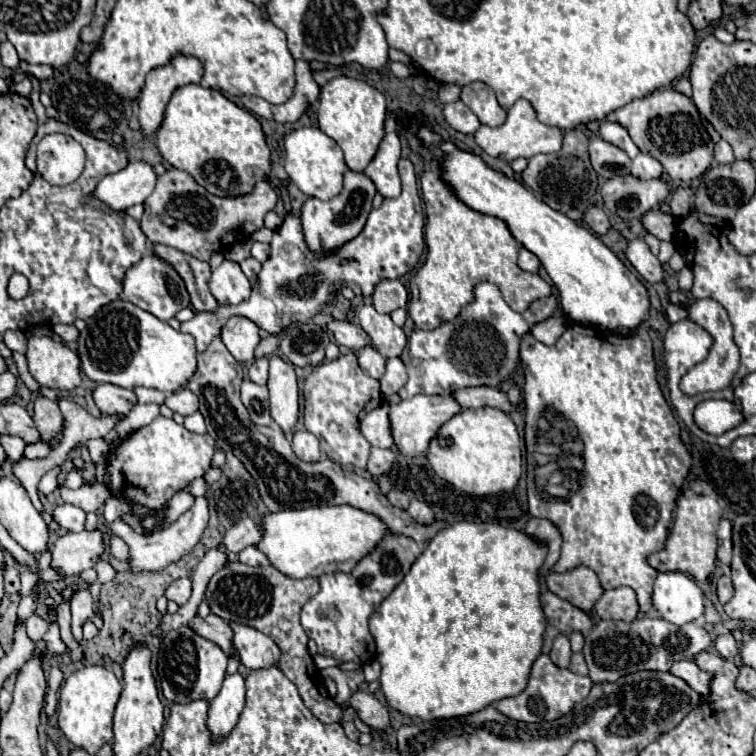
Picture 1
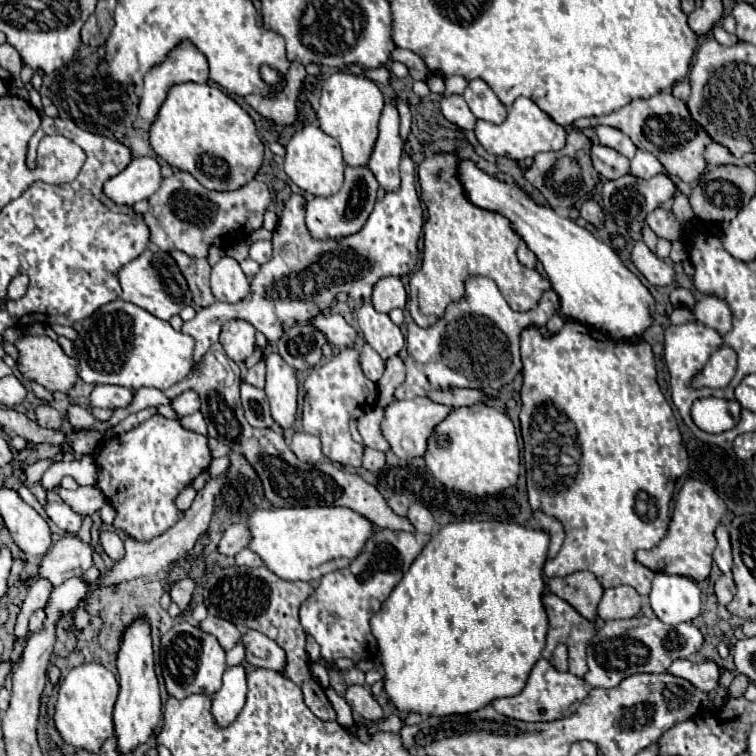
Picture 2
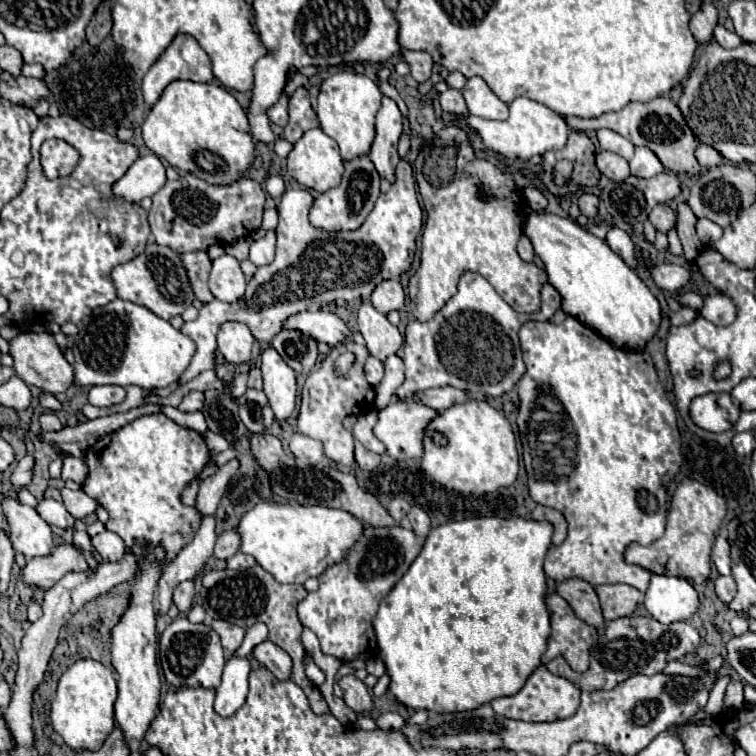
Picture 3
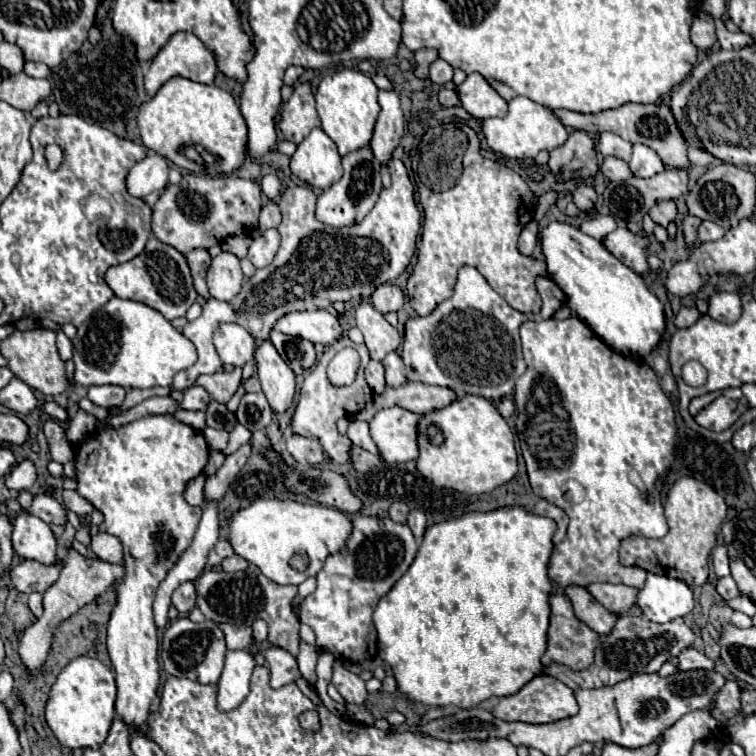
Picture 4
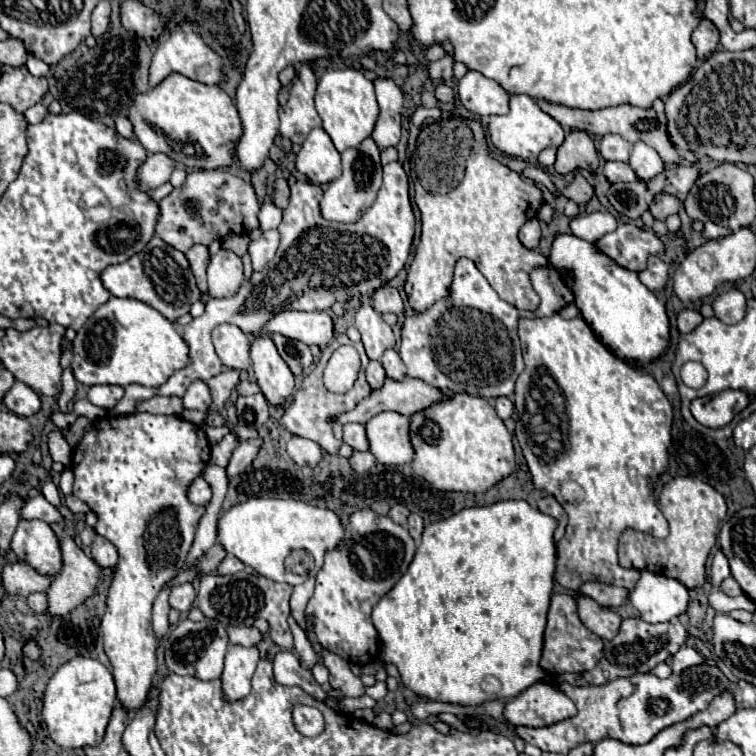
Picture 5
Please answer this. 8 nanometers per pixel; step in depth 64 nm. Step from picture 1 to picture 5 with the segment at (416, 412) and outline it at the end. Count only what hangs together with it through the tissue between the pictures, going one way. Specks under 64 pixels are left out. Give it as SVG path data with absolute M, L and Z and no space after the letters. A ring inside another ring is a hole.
M380 412L366 422L370 452L380 464L398 466L408 464L414 458L412 442L408 440L408 420L410 418L400 416L400 412Z

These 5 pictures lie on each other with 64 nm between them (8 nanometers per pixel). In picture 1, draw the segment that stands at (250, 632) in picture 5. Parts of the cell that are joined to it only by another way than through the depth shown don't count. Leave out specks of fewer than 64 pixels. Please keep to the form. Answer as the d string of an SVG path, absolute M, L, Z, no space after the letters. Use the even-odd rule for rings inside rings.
M210 614L206 618L196 616L190 624L190 628L198 634L204 636L206 640L212 640L214 644L218 644L226 654L230 654L232 648L232 628L228 626L228 622L224 622L222 618L218 618L216 614Z

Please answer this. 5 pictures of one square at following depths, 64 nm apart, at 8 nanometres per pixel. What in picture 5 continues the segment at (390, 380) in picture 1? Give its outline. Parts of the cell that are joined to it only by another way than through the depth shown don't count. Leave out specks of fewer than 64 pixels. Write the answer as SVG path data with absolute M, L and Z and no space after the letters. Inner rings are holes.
M386 350L384 356L380 358L384 370L386 370L386 376L390 380L404 380L406 378L406 372L404 372L404 362L400 360L398 352L396 350Z

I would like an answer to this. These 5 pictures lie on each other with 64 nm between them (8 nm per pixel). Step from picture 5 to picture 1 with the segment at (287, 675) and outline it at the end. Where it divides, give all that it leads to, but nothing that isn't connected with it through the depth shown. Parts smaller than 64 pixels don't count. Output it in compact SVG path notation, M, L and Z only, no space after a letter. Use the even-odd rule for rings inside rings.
M230 624L230 628L234 632L232 650L242 666L250 670L258 670L258 668L268 668L268 664L272 666L278 662L280 650L272 642L270 636L244 624ZM268 652L272 656L268 656Z

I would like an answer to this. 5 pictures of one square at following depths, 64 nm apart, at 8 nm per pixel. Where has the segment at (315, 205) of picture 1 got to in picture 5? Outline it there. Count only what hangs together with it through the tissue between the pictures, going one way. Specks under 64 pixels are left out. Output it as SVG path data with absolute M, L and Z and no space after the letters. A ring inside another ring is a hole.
M366 138L358 148L350 148L342 152L342 176L328 184L320 202L320 214L324 220L332 222L346 222L352 224L364 216L364 212L376 200L380 184L382 184L382 166L380 166L380 152L372 138Z

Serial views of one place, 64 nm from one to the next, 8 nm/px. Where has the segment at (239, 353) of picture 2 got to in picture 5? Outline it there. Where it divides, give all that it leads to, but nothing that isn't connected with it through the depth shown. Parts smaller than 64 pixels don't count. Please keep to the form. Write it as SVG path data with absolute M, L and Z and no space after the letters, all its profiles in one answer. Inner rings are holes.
M220 324L212 332L212 342L224 366L248 370L250 366L250 338L234 324Z

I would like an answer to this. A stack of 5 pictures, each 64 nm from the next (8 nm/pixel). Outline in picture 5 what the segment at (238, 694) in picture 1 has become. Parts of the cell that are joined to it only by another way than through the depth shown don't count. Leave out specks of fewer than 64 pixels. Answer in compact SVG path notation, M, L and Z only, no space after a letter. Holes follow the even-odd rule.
M230 646L222 672L222 692L228 702L242 700L250 692L250 678L258 664L256 646Z

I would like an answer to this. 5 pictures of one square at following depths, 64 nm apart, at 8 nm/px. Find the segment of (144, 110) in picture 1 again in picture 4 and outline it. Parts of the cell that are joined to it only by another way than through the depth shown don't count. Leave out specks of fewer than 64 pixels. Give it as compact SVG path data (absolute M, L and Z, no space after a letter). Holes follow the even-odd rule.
M176 32L166 46L156 54L156 58L152 60L146 76L144 76L144 88L148 92L148 96L154 96L170 78L174 76L182 76L194 82L202 82L202 84L212 84L214 76L216 76L216 60L212 56L212 52L200 42L198 36L194 36L192 32Z

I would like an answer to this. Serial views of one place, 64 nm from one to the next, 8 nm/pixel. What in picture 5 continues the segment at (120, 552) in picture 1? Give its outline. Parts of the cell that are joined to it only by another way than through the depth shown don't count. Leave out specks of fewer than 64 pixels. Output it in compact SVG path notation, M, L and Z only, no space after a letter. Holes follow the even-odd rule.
M96 534L90 550L92 550L92 558L94 558L100 566L110 566L110 568L116 566L116 560L118 560L116 548L112 548L112 544L108 544L108 540L104 540L104 536Z

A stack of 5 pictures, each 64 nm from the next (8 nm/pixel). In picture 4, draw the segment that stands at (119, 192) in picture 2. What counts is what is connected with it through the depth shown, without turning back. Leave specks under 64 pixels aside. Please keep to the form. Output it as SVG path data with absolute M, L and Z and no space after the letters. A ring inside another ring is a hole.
M148 154L144 160L136 162L126 176L126 188L132 196L144 198L168 184L168 164L158 154Z

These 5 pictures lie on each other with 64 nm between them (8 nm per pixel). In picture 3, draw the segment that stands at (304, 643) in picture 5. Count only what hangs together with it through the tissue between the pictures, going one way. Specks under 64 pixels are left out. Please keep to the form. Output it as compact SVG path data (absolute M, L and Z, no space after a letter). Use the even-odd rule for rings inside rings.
M306 654L304 664L306 664L306 676L308 676L316 686L322 686L324 680L326 680L326 676L324 676L324 672L314 664L314 660L312 660L308 654Z

